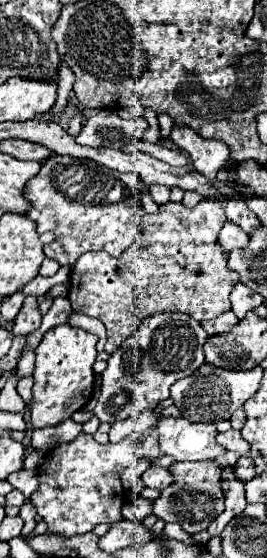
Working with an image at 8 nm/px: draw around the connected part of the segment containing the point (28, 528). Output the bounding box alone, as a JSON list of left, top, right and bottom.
[19,505,37,535]

